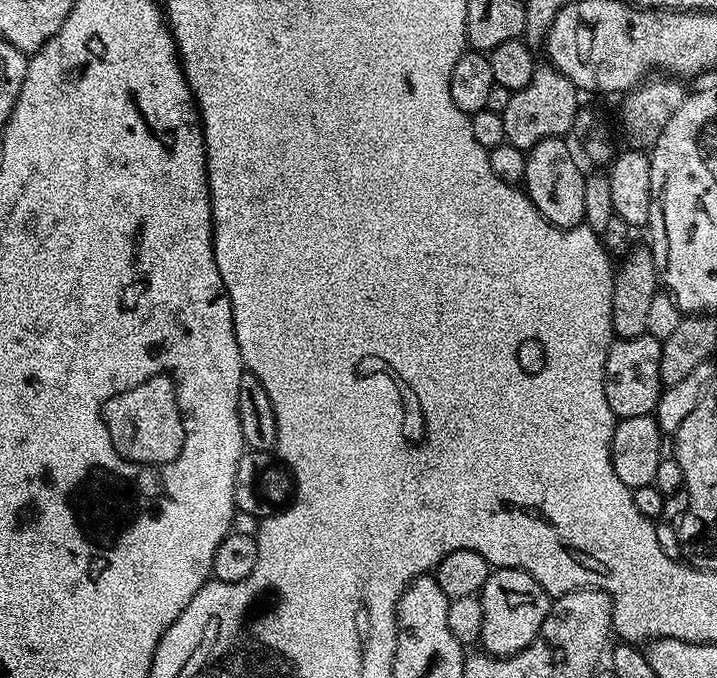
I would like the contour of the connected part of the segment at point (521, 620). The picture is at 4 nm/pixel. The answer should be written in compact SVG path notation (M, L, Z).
M498 568L489 571L484 588L479 592L482 602L482 634L480 644L489 656L513 656L528 648L538 634L550 607L550 597L530 574L517 568Z

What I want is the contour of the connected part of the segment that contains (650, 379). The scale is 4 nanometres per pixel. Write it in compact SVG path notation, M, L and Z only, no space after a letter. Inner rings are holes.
M645 334L638 338L613 339L606 354L604 389L610 410L621 420L639 415L651 416L658 406L662 391L659 376L661 341Z

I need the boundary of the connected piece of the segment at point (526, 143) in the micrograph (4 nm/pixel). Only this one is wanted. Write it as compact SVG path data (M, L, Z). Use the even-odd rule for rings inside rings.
M538 66L530 82L513 92L506 110L500 113L505 141L527 150L546 138L567 137L567 132L573 131L577 112L582 108L576 96L580 97L578 89L566 74L553 66Z

